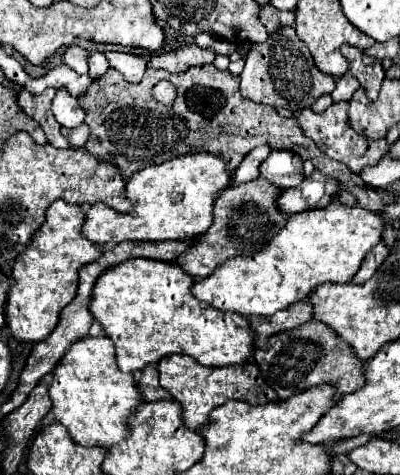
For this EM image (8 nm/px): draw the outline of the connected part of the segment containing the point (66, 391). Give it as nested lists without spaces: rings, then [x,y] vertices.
[[[87,336],[71,344],[53,370],[49,398],[53,402],[51,412],[55,420],[67,428],[71,440],[79,446],[99,448],[111,448],[127,438],[127,416],[143,402],[133,376],[115,368],[115,348],[107,336]]]

